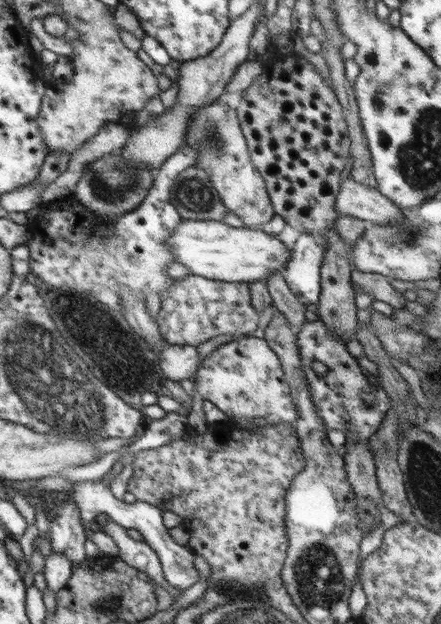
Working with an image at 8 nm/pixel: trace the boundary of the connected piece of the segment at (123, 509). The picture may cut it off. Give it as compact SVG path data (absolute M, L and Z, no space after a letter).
M77 482L73 484L73 490L75 504L81 512L81 520L85 523L109 518L127 530L136 529L136 531L141 533L145 539L144 542L158 555L164 576L170 586L174 586L178 590L186 590L199 581L199 572L195 567L193 552L190 550L190 547L179 546L173 540L170 531L162 522L163 518L161 515L164 512L140 500L134 502L134 504L126 504L124 501L118 500L112 494L111 488L103 484L103 482Z

